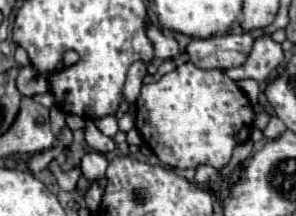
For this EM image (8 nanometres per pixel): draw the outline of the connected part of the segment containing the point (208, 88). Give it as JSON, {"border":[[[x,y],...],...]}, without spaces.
{"border":[[[185,62],[169,74],[161,76],[157,82],[143,84],[137,98],[135,128],[139,130],[145,144],[155,152],[155,156],[171,168],[197,168],[201,164],[207,164],[221,170],[223,166],[227,166],[233,148],[249,138],[253,130],[253,118],[255,112],[249,104],[249,98],[233,80],[229,80],[229,76],[225,76],[225,72],[201,70],[195,64]]]}

